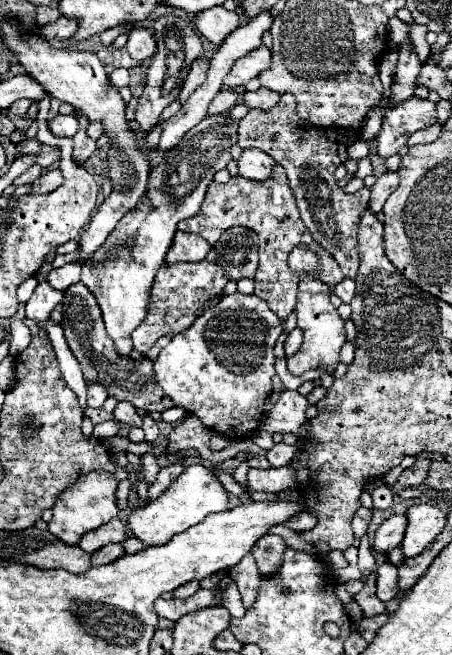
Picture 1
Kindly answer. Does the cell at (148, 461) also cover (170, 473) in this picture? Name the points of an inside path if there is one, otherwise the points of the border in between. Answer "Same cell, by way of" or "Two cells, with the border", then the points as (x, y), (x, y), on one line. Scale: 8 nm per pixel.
Two cells, with the border (150, 485), (153, 484), (153, 482), (155, 482), (155, 480), (157, 479), (157, 474), (159, 473), (160, 469)

